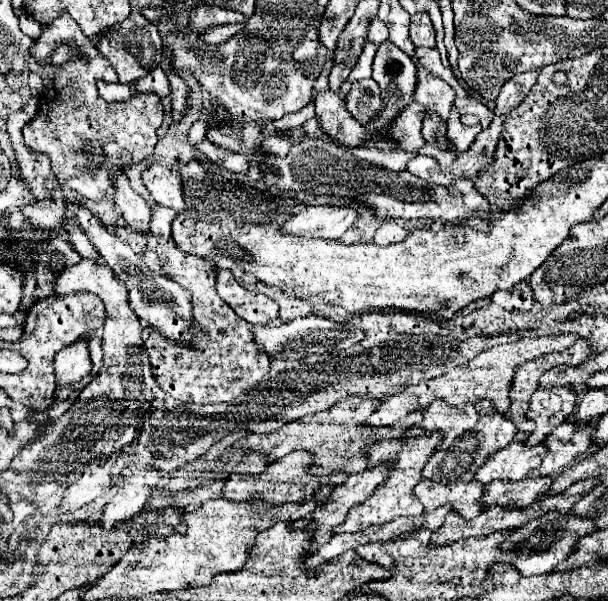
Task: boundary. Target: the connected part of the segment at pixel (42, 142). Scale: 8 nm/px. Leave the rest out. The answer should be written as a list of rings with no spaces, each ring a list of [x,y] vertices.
[[[60,16],[50,26],[42,28],[40,38],[32,46],[34,58],[48,58],[60,44],[72,42],[80,48],[84,58],[74,58],[60,68],[38,66],[30,62],[30,70],[40,74],[46,92],[40,98],[38,116],[24,126],[24,142],[32,152],[46,154],[52,172],[62,186],[76,190],[86,200],[102,200],[108,196],[112,182],[110,170],[136,166],[146,162],[158,138],[156,130],[164,120],[164,108],[156,94],[138,94],[128,102],[108,104],[98,96],[96,82],[114,82],[114,70],[100,56],[92,38],[80,32],[80,26],[70,16]]]

